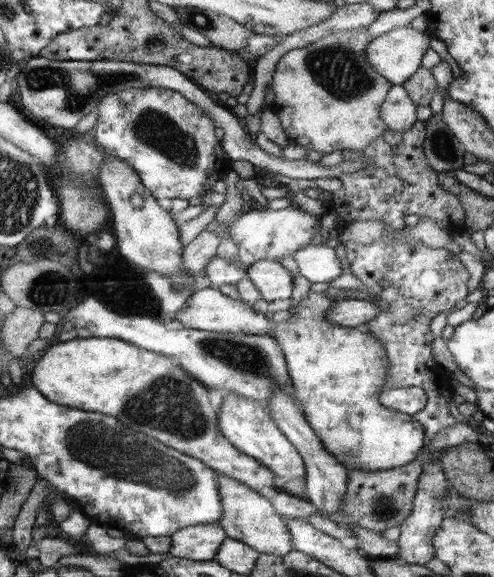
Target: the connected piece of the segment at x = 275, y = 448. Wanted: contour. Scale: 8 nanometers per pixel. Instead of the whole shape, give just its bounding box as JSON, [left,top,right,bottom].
[219,392,306,498]

